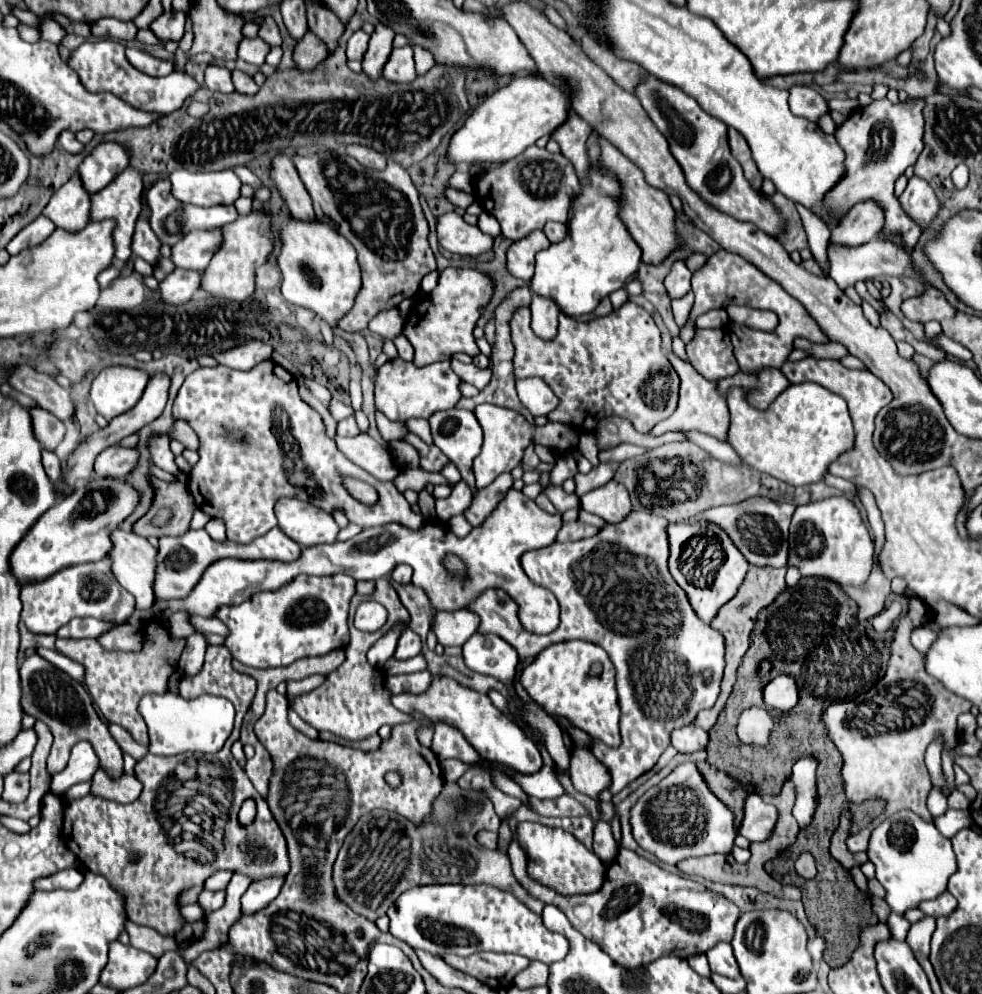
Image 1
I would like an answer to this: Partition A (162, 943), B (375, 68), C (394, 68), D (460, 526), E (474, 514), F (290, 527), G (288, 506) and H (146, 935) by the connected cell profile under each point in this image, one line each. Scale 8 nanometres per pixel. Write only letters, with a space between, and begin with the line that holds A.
A H
B
C
D
E
F G

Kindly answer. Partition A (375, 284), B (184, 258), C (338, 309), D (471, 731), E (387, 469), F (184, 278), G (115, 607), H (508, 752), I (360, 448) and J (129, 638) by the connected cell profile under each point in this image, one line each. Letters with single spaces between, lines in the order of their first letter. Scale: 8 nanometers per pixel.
A
B
C
D H
E I
F
G
J

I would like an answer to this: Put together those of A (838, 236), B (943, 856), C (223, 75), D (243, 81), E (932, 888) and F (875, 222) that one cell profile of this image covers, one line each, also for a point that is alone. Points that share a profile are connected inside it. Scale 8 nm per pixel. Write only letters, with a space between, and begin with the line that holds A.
A F
B E
C
D

